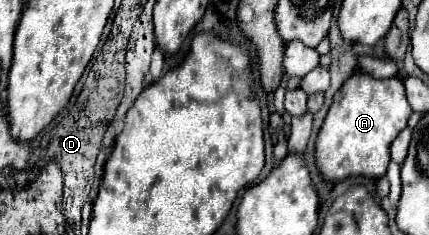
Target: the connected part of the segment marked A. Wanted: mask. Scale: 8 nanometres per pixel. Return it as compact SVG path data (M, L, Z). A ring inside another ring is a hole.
M352 73L334 95L316 139L316 163L322 177L330 183L338 183L352 175L382 177L390 163L390 145L406 127L410 115L412 109L404 93L404 83L398 77L374 81L368 73Z

